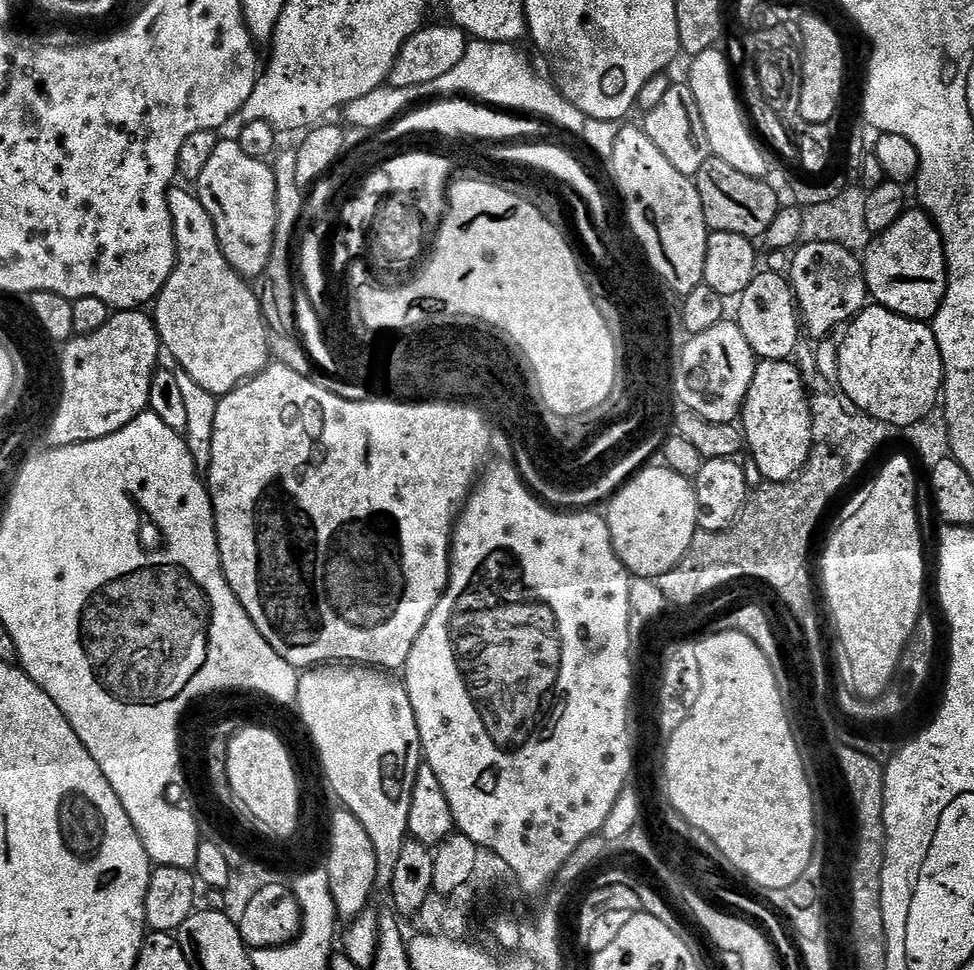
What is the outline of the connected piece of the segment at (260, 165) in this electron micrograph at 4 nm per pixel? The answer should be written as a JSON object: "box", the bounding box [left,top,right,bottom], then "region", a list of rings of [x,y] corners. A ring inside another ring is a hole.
{"box":[194,139,276,277],"region":[[[221,139],[194,184],[206,214],[214,222],[220,253],[237,274],[263,277],[270,262],[276,233],[276,187],[271,167],[264,160],[250,158],[235,139]]]}

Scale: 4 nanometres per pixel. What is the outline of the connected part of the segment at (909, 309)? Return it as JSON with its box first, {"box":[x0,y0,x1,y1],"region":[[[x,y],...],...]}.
{"box":[862,211,948,322],"region":[[[904,211],[898,218],[898,222],[894,222],[894,226],[879,233],[863,253],[862,263],[864,277],[868,283],[868,294],[875,303],[898,313],[899,316],[909,316],[911,320],[928,322],[936,315],[944,301],[948,285],[948,263],[944,257],[944,243],[935,222],[928,217],[927,212],[915,211]]]}

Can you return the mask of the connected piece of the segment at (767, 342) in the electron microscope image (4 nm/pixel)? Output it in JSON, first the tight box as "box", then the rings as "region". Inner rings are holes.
{"box":[734,270,802,360],"region":[[[767,270],[757,271],[756,277],[746,286],[746,290],[738,297],[740,309],[734,313],[734,319],[739,324],[742,334],[746,334],[746,342],[750,342],[750,350],[760,360],[787,360],[794,354],[795,343],[802,337],[802,325],[796,307],[796,295],[792,293],[792,286],[787,275],[779,276]]]}

